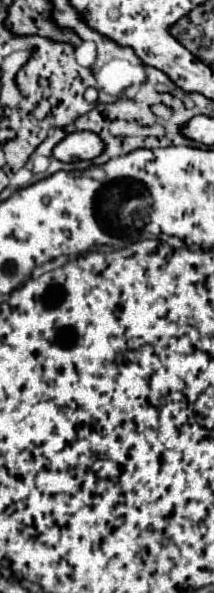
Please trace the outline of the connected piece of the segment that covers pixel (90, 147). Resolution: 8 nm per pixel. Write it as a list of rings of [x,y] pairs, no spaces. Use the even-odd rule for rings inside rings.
[[[73,132],[67,134],[55,148],[53,158],[61,162],[75,162],[75,160],[93,160],[103,152],[103,142],[97,134],[91,132]]]

